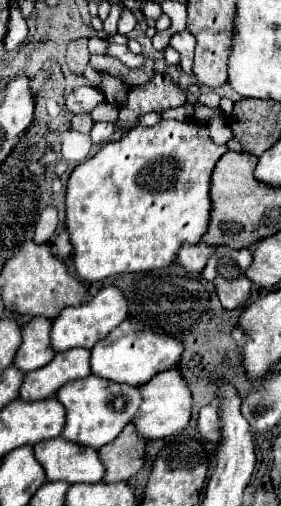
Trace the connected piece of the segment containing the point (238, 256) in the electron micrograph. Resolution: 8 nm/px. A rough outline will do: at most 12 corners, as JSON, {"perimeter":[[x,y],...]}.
{"perimeter":[[217,247],[201,273],[223,307],[241,309],[253,283],[253,255]]}

